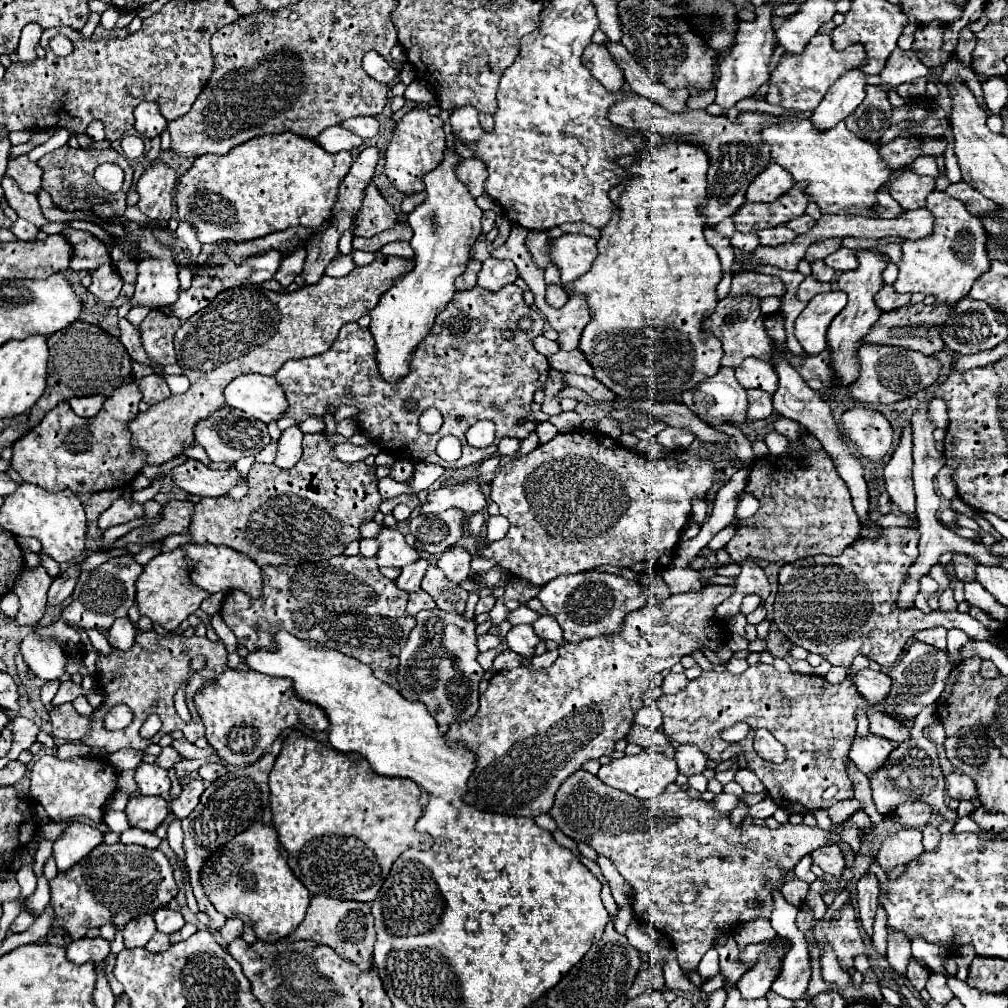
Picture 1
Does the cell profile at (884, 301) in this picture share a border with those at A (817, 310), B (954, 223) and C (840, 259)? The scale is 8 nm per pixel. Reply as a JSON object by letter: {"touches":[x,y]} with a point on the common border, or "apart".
{"A":"apart","B":{"touches":[898,291]},"C":"apart"}

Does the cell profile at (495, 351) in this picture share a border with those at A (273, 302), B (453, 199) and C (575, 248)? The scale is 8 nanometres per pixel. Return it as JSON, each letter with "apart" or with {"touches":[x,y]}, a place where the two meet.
{"A":{"touches":[318,353]},"B":{"touches":[411,352]},"C":"apart"}

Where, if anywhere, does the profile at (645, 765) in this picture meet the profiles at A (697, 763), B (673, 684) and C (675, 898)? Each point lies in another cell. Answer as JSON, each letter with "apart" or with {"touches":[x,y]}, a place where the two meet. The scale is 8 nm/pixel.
{"A":{"touches":[676,766]},"B":"apart","C":{"touches":[631,794]}}

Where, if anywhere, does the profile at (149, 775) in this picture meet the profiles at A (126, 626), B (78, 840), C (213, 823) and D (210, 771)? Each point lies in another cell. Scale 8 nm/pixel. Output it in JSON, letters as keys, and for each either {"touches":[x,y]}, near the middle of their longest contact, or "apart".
{"A":"apart","B":"apart","C":"apart","D":"apart"}

